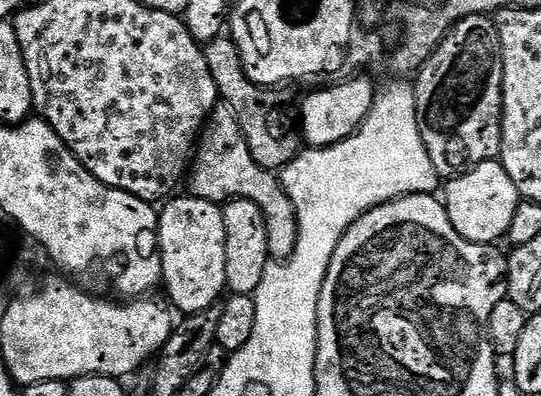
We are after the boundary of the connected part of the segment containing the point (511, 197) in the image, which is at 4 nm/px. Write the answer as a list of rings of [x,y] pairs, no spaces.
[[[482,162],[467,174],[454,175],[446,186],[442,191],[441,201],[447,208],[453,228],[457,228],[457,232],[465,236],[465,240],[495,244],[506,239],[509,224],[513,224],[513,212],[517,212],[521,199],[502,162]]]

